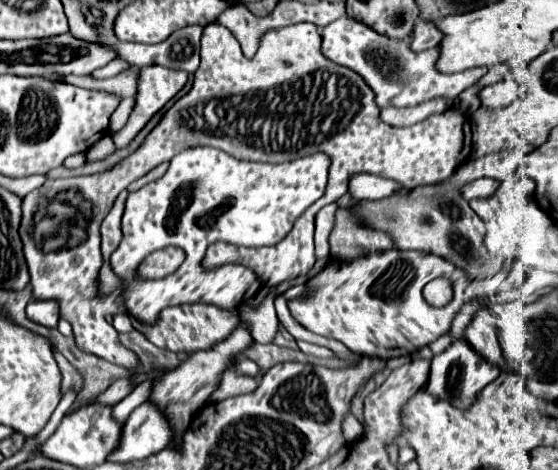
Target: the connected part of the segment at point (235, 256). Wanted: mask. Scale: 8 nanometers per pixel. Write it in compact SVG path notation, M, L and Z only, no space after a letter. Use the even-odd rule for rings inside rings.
M307 22L271 30L261 39L259 53L253 59L247 59L241 53L241 45L237 43L237 39L233 39L233 33L229 29L219 27L215 23L209 23L203 29L203 37L201 37L201 65L195 73L193 89L185 97L181 97L163 115L161 123L149 133L145 143L133 155L123 159L123 163L119 163L111 171L75 177L75 179L47 181L43 187L39 187L33 193L29 193L27 197L23 197L23 221L19 227L19 235L23 241L30 285L33 287L33 297L39 301L55 299L61 305L59 307L59 319L65 319L71 323L75 345L81 351L97 355L97 357L111 361L111 363L117 363L121 367L137 367L139 365L135 353L125 349L119 343L117 331L113 329L111 323L105 321L107 311L125 311L125 281L121 279L117 289L111 291L109 295L101 295L99 271L103 265L103 255L99 249L99 243L101 243L99 227L101 227L101 221L105 219L105 215L109 213L109 209L113 207L113 201L117 199L117 195L123 189L127 189L129 183L143 177L145 173L149 173L153 167L157 167L165 161L171 161L173 155L181 153L183 149L189 149L195 145L209 145L209 147L215 147L215 149L229 153L235 159L265 161L265 163L283 163L283 161L289 161L291 155L311 155L315 151L325 151L331 155L333 167L331 167L331 177L329 177L329 185L327 185L325 195L321 199L317 199L293 223L293 229L287 233L287 237L283 241L279 241L277 245L271 245L271 247L263 247L263 249L261 247L259 249L245 249L245 247L237 247L237 245L229 245L229 243L221 243L221 241L209 245L207 255L205 255L205 267L213 269L213 267L225 265L229 261L241 263L241 265L249 267L251 271L255 271L255 275L263 281L263 285L277 285L277 283L287 281L291 277L295 279L295 277L307 275L311 271L311 267L315 263L315 253L311 247L315 213L321 207L325 207L327 203L335 203L341 195L345 195L349 189L349 179L353 175L371 173L371 175L379 175L385 179L395 179L401 185L405 185L407 189L413 189L419 185L445 181L457 169L459 153L461 153L463 143L465 143L465 125L469 125L467 119L459 111L447 109L445 113L433 115L433 117L429 117L429 119L425 119L413 127L403 127L403 129L389 127L379 119L379 107L375 103L375 95L373 95L371 87L361 79L361 75L357 75L355 71L351 71L347 67L335 65L333 61L329 61L321 55L321 35L319 33L289 33L289 31L319 31L319 28L315 27L313 23ZM71 191L81 193L81 199L83 199L87 211L83 211L81 215L65 215L65 219L63 219L63 223L67 221L67 227L63 227L65 231L55 227L55 225L47 227L45 225L47 221L51 221L51 223L55 221L55 217L45 215L47 207L57 203L57 201L61 203L63 201L61 193L71 193ZM41 199L47 201L47 207L43 211L41 211Z

